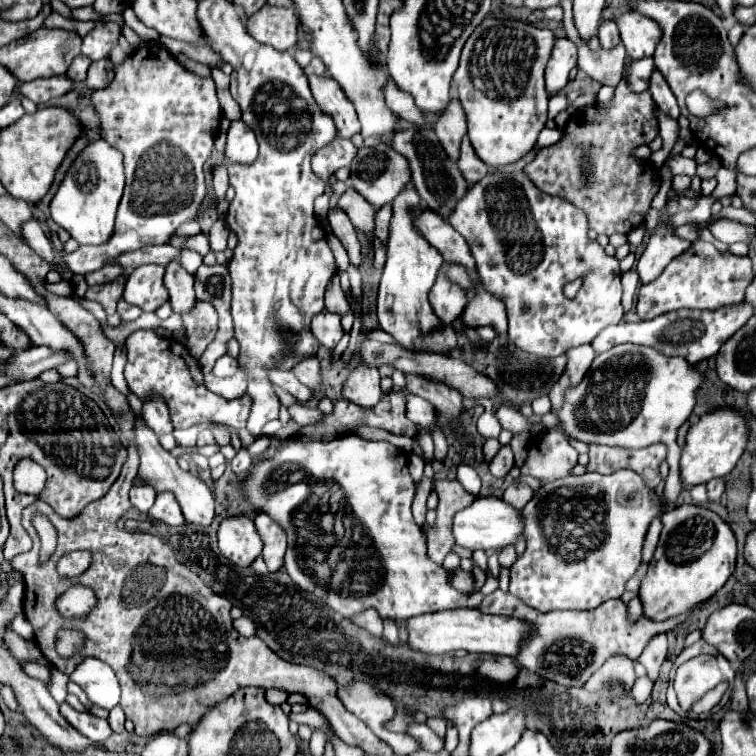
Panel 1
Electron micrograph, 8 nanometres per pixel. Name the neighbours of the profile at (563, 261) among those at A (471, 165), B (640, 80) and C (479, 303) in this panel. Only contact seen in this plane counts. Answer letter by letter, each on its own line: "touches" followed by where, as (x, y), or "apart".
A: touches (480, 178)
B: apart
C: touches (496, 297)

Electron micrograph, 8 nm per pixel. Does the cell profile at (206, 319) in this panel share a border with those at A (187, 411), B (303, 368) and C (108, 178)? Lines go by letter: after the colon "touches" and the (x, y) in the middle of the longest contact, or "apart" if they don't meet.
A: touches (190, 353)
B: apart
C: apart

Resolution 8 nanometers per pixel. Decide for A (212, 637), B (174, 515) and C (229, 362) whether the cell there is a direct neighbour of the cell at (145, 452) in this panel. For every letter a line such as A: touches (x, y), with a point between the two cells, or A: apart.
A: touches (138, 460)
B: touches (177, 502)
C: apart

